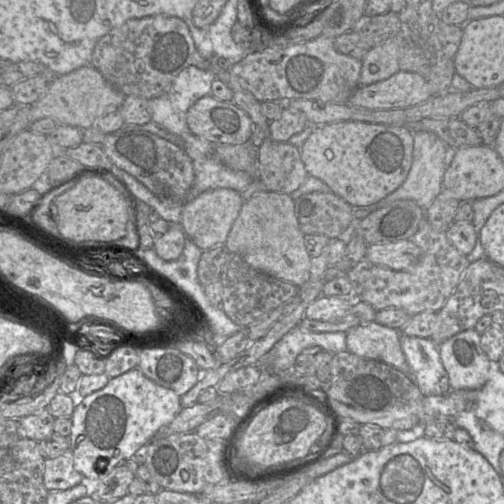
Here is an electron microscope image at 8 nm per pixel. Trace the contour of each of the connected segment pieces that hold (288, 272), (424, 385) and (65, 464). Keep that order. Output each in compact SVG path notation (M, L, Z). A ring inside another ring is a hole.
M262 190L243 202L225 246L256 270L297 287L303 286L309 279L311 257L294 212L294 200L288 194Z
M401 335L400 343L407 363L409 375L424 396L444 394L439 389L439 380L446 376L441 362L439 347L431 338Z
M70 449L56 458L45 460L43 482L48 491L70 489L80 484L82 479L83 475L74 467Z

